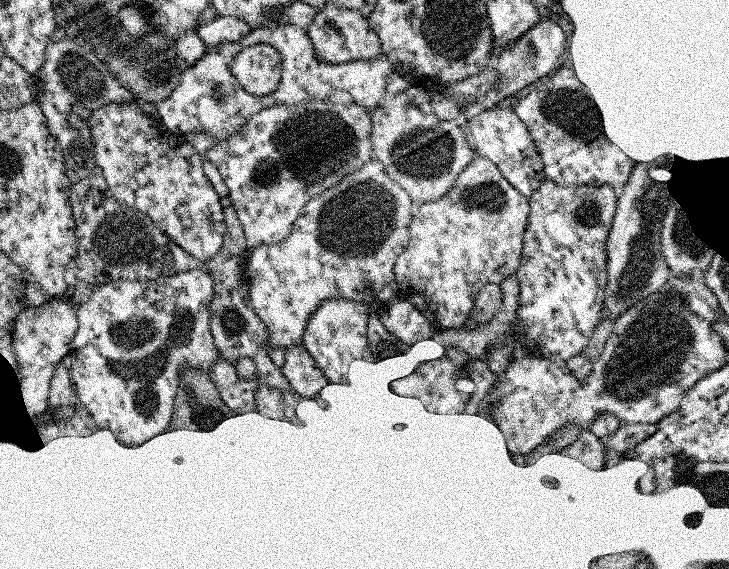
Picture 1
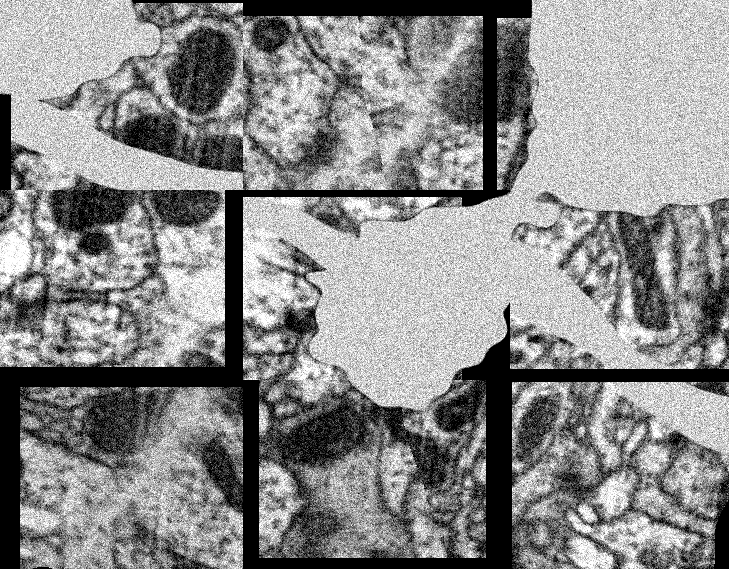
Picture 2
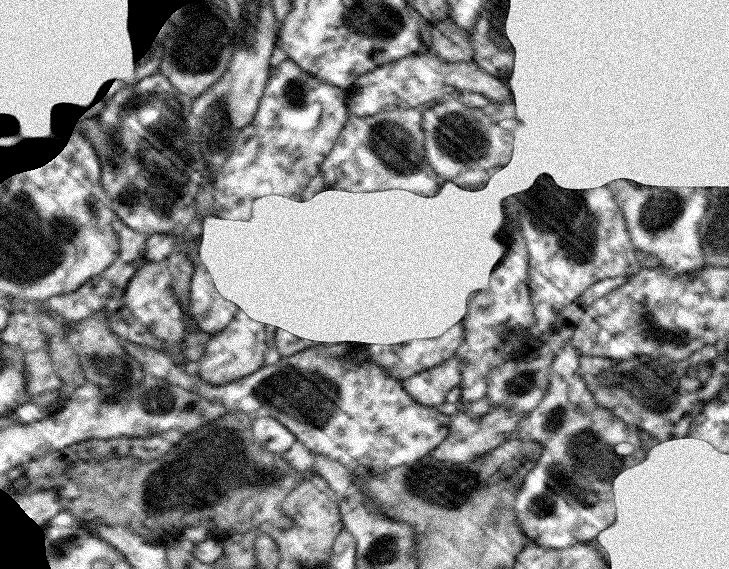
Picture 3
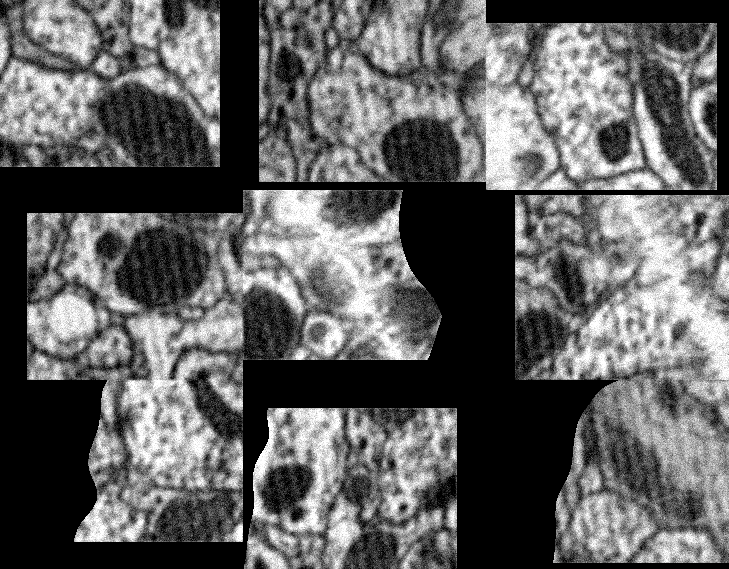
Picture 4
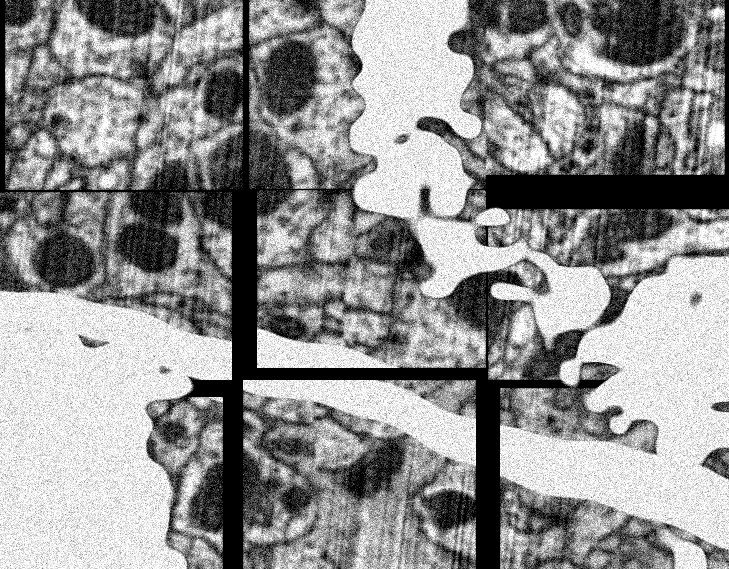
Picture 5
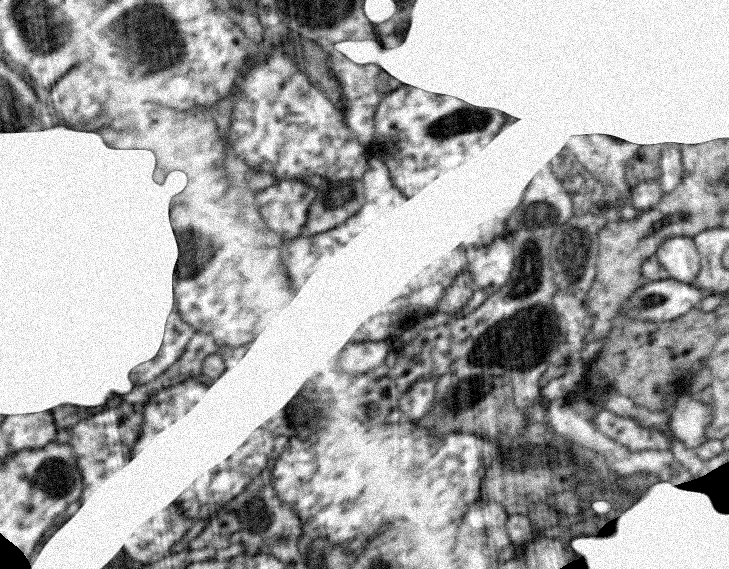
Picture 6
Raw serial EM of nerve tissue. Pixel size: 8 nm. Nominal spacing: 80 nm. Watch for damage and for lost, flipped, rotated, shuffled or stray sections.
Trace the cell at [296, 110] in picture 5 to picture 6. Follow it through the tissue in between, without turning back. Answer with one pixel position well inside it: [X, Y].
[202, 154]

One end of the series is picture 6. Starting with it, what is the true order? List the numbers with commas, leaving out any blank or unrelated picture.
6, 2, 4, 1, 3, 5

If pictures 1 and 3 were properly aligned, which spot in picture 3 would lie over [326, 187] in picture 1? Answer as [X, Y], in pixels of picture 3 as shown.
[518, 224]

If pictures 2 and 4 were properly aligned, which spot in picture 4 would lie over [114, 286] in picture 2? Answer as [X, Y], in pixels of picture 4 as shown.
[312, 177]

